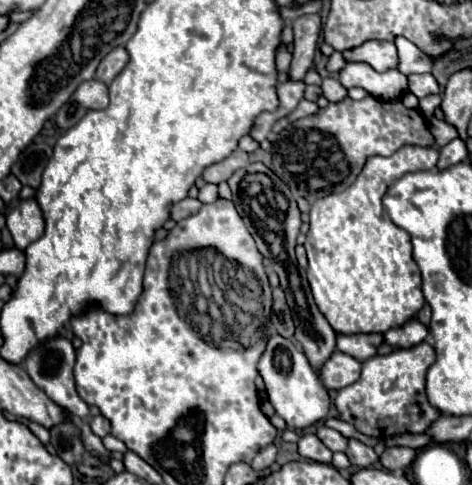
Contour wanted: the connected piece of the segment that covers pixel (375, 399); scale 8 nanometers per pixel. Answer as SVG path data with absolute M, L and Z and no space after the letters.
M424 341L416 347L398 349L390 355L374 355L364 361L360 379L338 391L336 407L340 419L354 425L360 433L380 439L402 433L424 433L428 425L440 417L440 411L428 403L424 391L426 371L434 359L434 347Z

